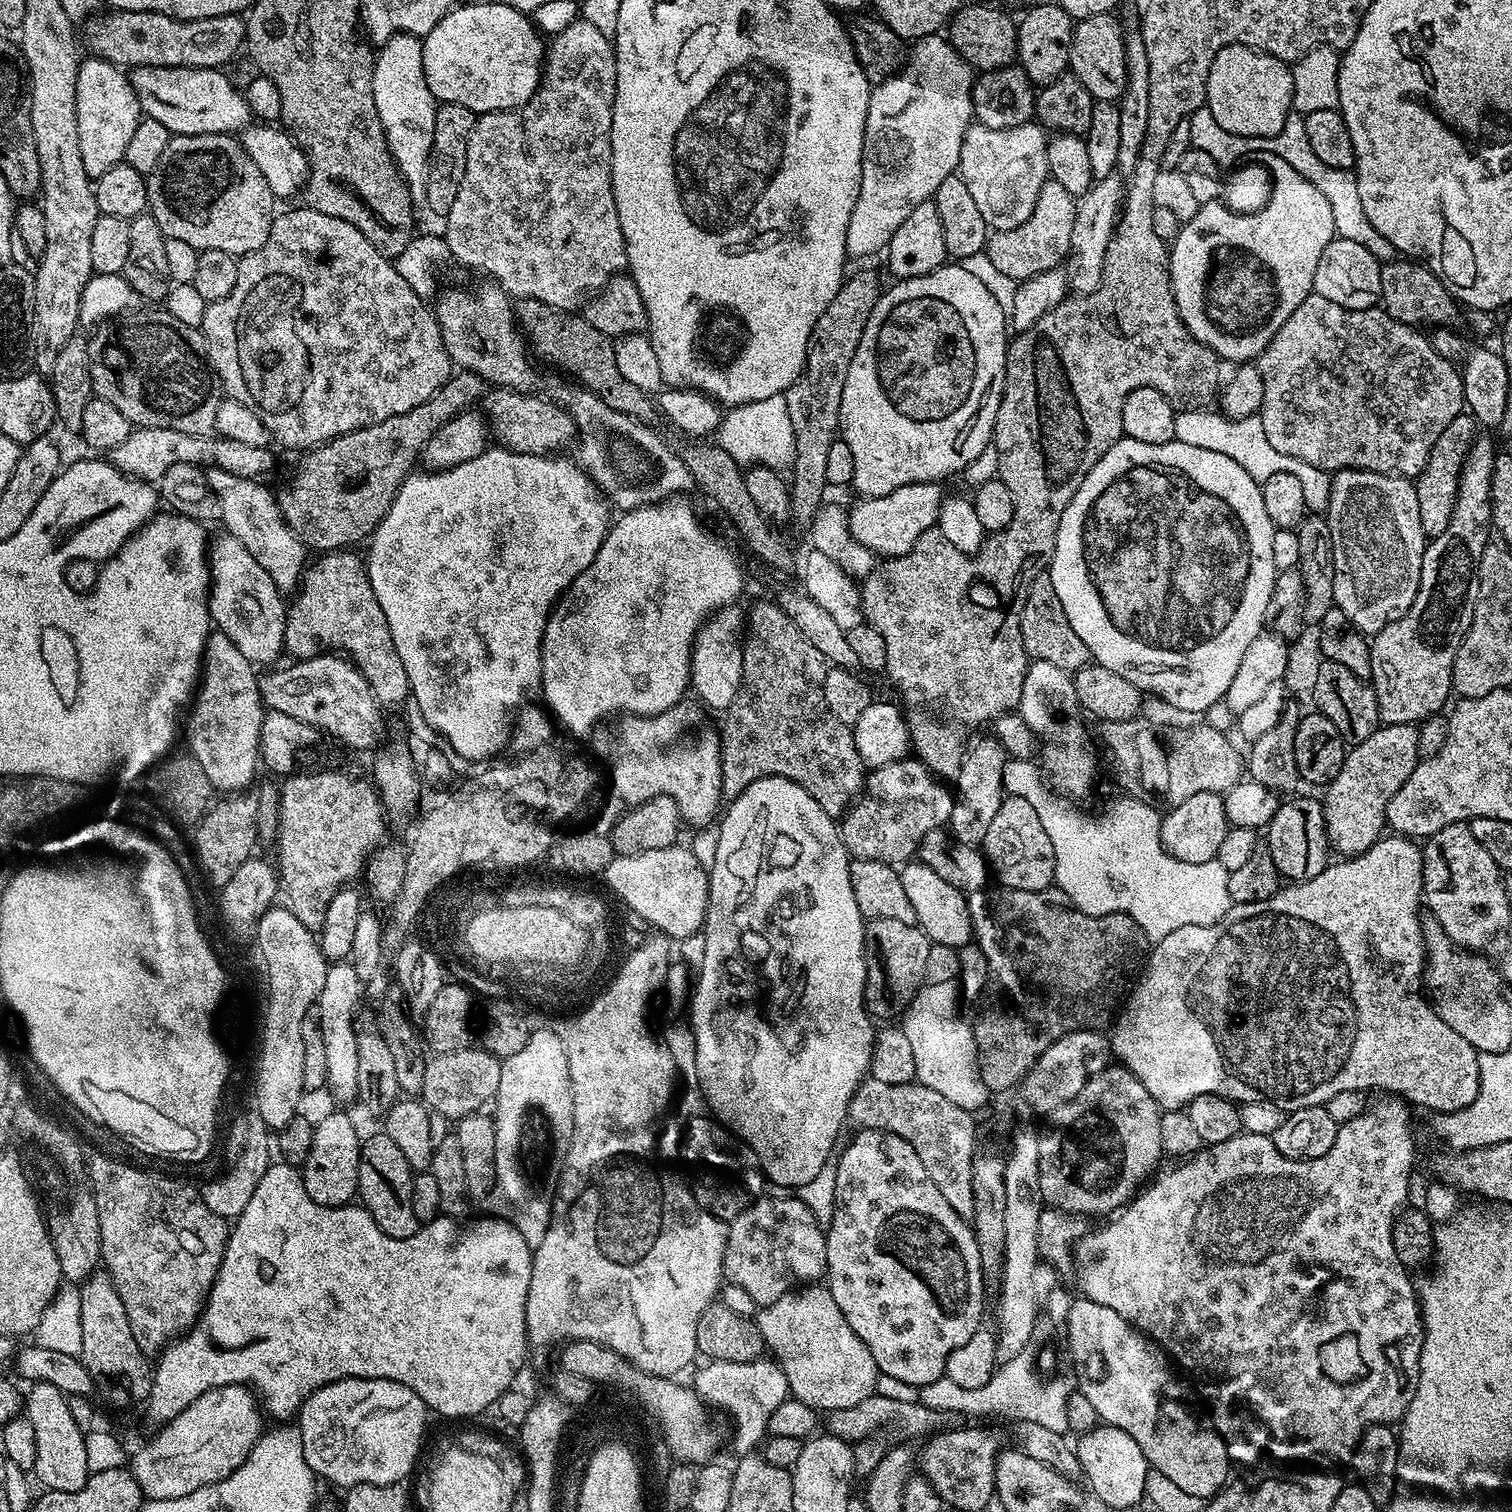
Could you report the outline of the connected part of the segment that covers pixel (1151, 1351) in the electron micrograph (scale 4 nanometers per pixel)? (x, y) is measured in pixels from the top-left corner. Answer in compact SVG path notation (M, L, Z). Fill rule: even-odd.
M1083 1296L1069 1303L1065 1330L1070 1358L1078 1380L1077 1389L1092 1403L1103 1423L1118 1426L1130 1434L1141 1447L1149 1465L1194 1498L1207 1502L1229 1483L1230 1461L1224 1439L1211 1427L1204 1428L1197 1416L1186 1406L1181 1398L1184 1388L1170 1369L1171 1361L1159 1344L1149 1341L1135 1325L1126 1322L1110 1307Z

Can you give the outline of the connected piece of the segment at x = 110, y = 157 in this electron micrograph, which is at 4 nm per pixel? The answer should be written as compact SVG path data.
M103 58L81 59L76 79L76 113L82 166L86 166L86 174L90 177L106 174L106 170L123 161L126 146L142 119L140 103L125 69Z

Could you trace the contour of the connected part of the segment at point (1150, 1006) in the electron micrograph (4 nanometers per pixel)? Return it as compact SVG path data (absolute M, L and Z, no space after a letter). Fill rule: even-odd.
M1388 834L1372 844L1361 856L1340 858L1337 861L1337 864L1336 861L1329 863L1322 874L1314 878L1281 887L1266 902L1233 904L1218 922L1206 926L1181 926L1151 945L1142 975L1135 981L1111 1025L1110 1052L1115 1059L1116 1056L1120 1059L1117 1061L1123 1067L1136 1075L1146 1090L1150 1090L1150 1098L1154 1098L1161 1109L1184 1110L1194 1098L1202 1094L1214 1094L1244 1104L1270 1102L1290 1113L1315 1104L1327 1105L1328 1100L1334 1098L1334 1094L1342 1094L1342 1090L1364 1092L1368 1088L1385 1088L1385 1093L1402 1094L1409 1105L1421 1104L1432 1112L1447 1114L1470 1106L1470 1102L1478 1098L1481 1057L1476 1048L1466 1042L1466 1038L1454 1034L1454 1030L1450 1030L1450 1026L1438 1018L1435 1007L1422 995L1422 985L1426 980L1426 957L1424 926L1420 916L1424 895L1424 854L1421 845L1415 839ZM1367 984L1372 985L1368 988L1368 996L1363 996ZM1376 984L1392 985L1380 992ZM1396 984L1404 984L1404 997L1401 1000L1400 988Z

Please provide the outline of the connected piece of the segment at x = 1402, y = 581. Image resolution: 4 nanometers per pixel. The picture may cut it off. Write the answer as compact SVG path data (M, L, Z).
M1344 468L1332 476L1326 519L1330 526L1334 558L1335 607L1342 609L1357 630L1371 638L1390 621L1398 620L1408 612L1420 589L1426 537L1422 518L1418 518L1416 485L1407 476L1367 472L1364 468Z

